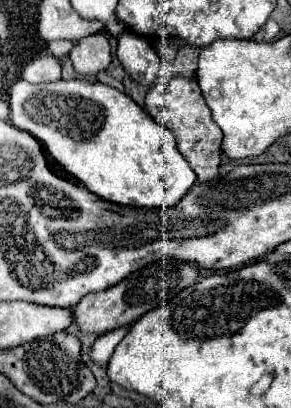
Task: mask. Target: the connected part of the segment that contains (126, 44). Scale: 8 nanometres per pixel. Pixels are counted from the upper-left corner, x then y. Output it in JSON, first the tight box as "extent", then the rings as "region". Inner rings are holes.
{"extent":[117,34,161,86],"region":[[[121,34],[117,46],[117,58],[123,64],[125,72],[137,82],[145,86],[153,86],[157,82],[161,58],[149,46],[147,40],[141,40],[133,34]]]}

